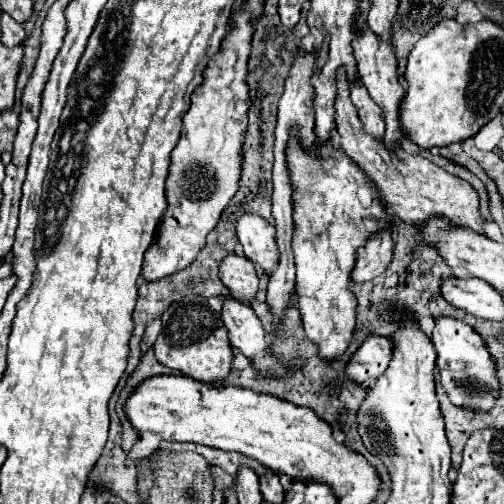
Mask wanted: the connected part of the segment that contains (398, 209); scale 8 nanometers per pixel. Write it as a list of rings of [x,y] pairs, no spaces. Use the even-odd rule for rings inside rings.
[[[338,69],[336,85],[338,85],[338,95],[334,101],[334,109],[336,109],[336,127],[338,127],[338,133],[342,139],[340,147],[378,185],[378,191],[388,205],[388,213],[400,217],[402,221],[410,221],[410,223],[422,223],[432,215],[440,215],[440,217],[448,217],[454,225],[462,225],[462,227],[480,231],[484,219],[480,217],[480,211],[478,211],[476,191],[466,181],[458,179],[456,175],[446,173],[444,169],[436,167],[426,157],[410,155],[410,153],[402,151],[402,147],[386,149],[386,145],[382,141],[368,137],[368,133],[364,133],[364,129],[360,125],[356,107],[350,101],[348,79],[346,79],[344,69]]]

